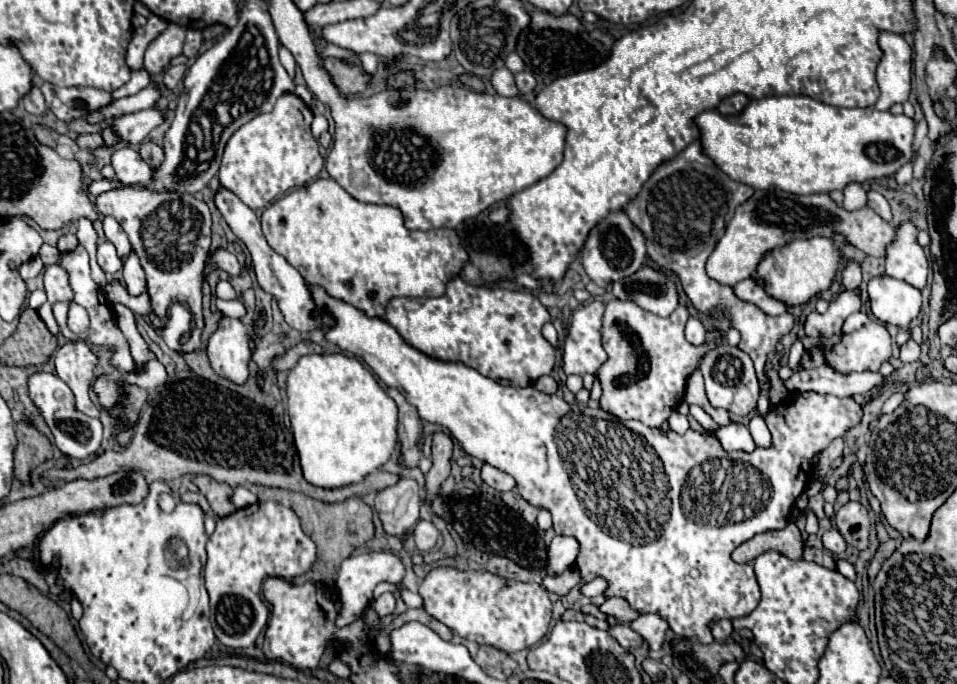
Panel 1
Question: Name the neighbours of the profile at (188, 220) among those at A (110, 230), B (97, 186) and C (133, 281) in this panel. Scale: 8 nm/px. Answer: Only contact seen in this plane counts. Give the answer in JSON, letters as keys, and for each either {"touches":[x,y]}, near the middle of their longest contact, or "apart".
{"A":{"touches":[123,229]},"B":{"touches":[110,189]},"C":{"touches":[142,268]}}

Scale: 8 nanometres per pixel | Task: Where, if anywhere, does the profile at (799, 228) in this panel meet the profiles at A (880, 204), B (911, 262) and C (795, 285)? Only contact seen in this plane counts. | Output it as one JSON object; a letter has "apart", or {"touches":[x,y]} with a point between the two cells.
{"A":{"touches":[877,213]},"B":{"touches":[889,243]},"C":{"touches":[788,243]}}

